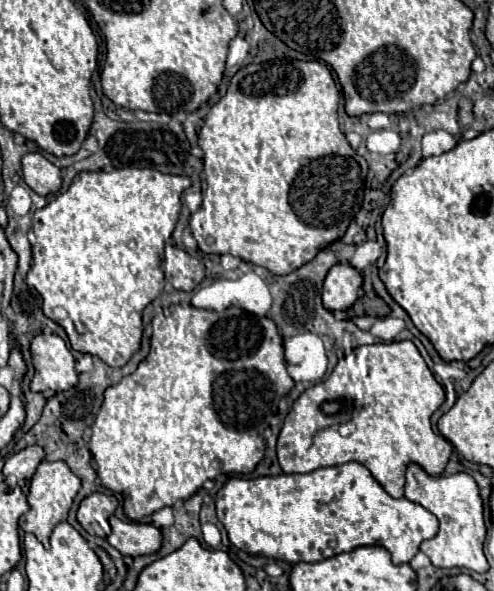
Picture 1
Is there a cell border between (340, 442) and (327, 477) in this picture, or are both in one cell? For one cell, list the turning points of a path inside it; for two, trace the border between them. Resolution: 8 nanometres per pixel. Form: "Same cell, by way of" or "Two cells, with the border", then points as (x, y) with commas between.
Two cells, with the border (300, 473), (309, 473), (313, 472), (313, 470), (329, 466), (340, 466), (341, 464), (347, 464), (347, 462), (359, 462), (359, 464), (362, 464)

